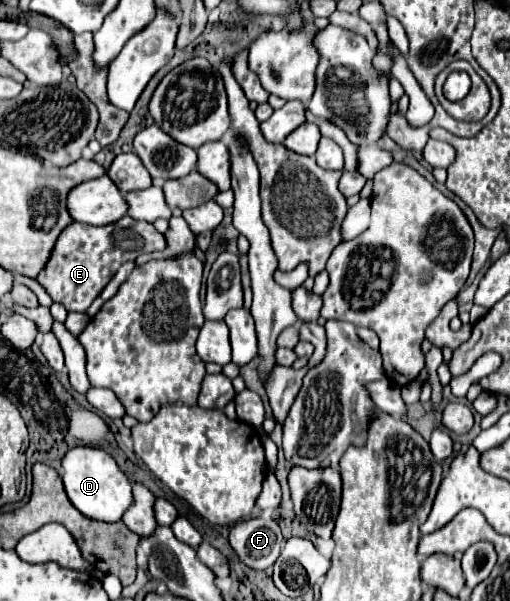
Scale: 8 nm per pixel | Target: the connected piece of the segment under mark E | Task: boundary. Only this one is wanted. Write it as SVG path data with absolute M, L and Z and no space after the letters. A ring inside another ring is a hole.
M129 215L121 217L119 221L115 221L115 223L111 223L111 225L101 225L101 227L93 227L93 225L85 225L85 223L75 223L75 221L73 221L73 223L69 223L69 225L61 231L61 235L59 235L59 239L57 239L53 251L51 251L51 257L49 257L47 265L45 265L43 271L37 275L37 281L47 289L47 293L51 295L51 299L57 301L57 303L61 303L61 305L65 305L67 311L79 311L79 313L83 313L83 311L95 301L95 297L103 291L103 287L109 283L111 275L113 275L123 263L135 261L141 253L161 251L161 249L165 249L165 237L163 237L151 223L135 221L135 219L131 219ZM103 267L109 267L109 269L111 269L111 275L101 275L101 269L103 269Z

